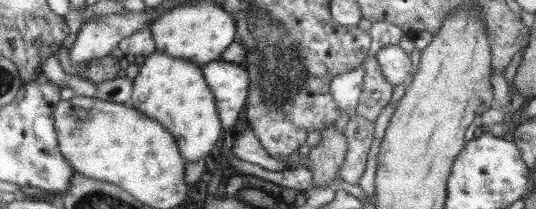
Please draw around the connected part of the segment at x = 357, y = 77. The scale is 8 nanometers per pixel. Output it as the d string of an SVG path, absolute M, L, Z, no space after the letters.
M358 67L341 75L334 76L329 83L329 92L337 106L346 112L347 118L355 116L357 101L362 89L363 67Z

